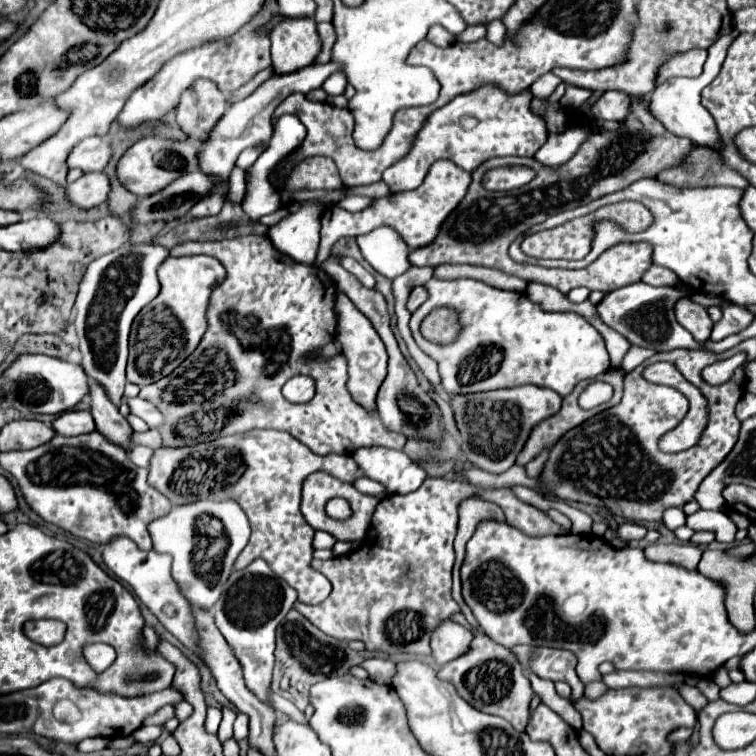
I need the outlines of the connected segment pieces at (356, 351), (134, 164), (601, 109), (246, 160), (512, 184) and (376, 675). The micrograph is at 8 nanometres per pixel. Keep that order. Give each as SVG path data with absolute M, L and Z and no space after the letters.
M339 292L339 296L337 296L335 310L337 310L337 340L341 342L343 354L349 360L347 388L359 404L363 404L367 410L373 410L375 408L375 394L387 374L385 346L383 346L381 338L377 336L377 332L373 330L371 322L353 306L353 302L343 292Z
M157 136L141 138L117 162L117 178L123 184L123 188L127 188L131 194L135 194L139 198L151 196L151 194L159 192L161 188L165 188L171 180L181 176L185 170L187 172L195 170L197 168L195 152L197 152L197 148L193 148L187 142L163 140L163 138L157 138Z
M613 90L603 94L603 98L595 104L593 114L601 120L625 120L627 114L631 112L631 104L633 98L629 94Z
M247 148L247 150L243 150L241 154L239 154L239 158L237 158L237 168L241 168L241 170L247 170L249 166L253 166L253 162L259 158L259 154L263 152L265 148Z
M505 166L493 168L483 174L483 188L490 191L511 191L529 184L535 178L535 170L527 166Z
M371 658L371 660L365 660L361 664L367 672L369 672L369 678L375 680L377 684L391 684L393 676L395 676L395 664L391 660L381 660L381 658Z

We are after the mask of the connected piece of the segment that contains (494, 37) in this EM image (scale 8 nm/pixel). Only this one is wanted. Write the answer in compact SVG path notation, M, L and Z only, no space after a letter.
M493 20L491 24L485 24L487 28L487 40L501 46L503 44L503 36L505 36L505 26L501 20Z

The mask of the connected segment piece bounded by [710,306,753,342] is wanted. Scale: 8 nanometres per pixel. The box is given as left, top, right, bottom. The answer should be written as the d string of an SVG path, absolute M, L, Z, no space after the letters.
M727 306L727 308L723 308L723 318L719 322L715 322L710 338L715 342L723 340L727 334L731 336L731 334L747 328L751 324L751 320L753 320L753 314L747 312L745 308Z

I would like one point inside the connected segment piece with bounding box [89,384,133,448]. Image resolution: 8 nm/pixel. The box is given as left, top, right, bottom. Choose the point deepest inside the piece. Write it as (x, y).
(109, 422)

